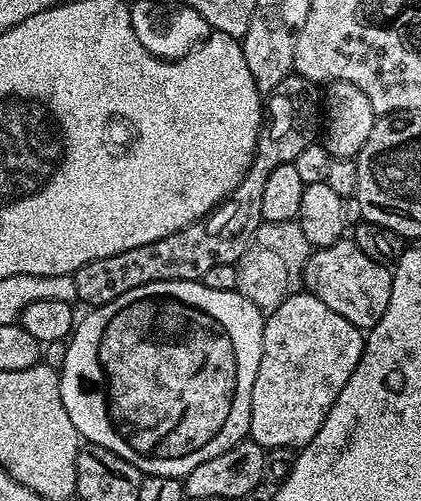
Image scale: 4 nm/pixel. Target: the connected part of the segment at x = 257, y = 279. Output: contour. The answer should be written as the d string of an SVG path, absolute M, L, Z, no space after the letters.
M264 222L256 230L252 242L244 250L236 265L238 270L237 291L248 302L252 302L264 314L269 314L287 300L289 296L295 296L297 292L303 291L304 277L306 275L306 264L310 261L312 245L308 238L304 238L304 230L300 230L297 222Z

